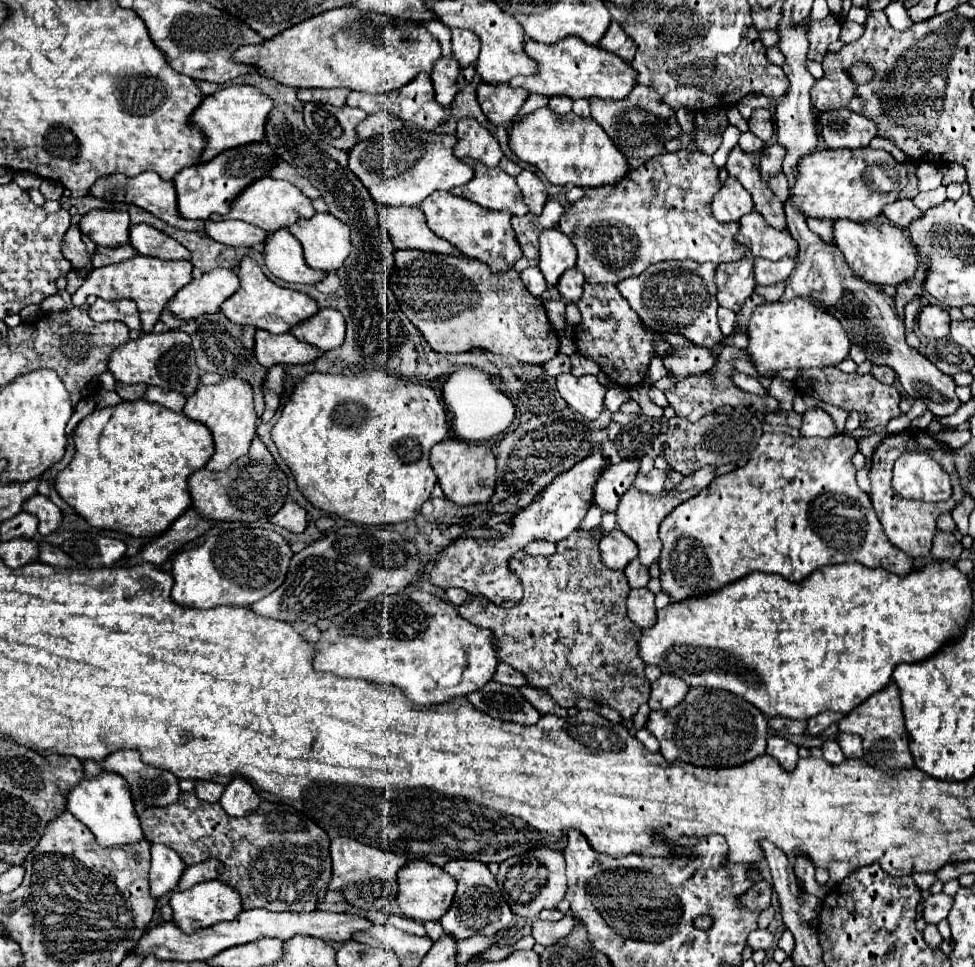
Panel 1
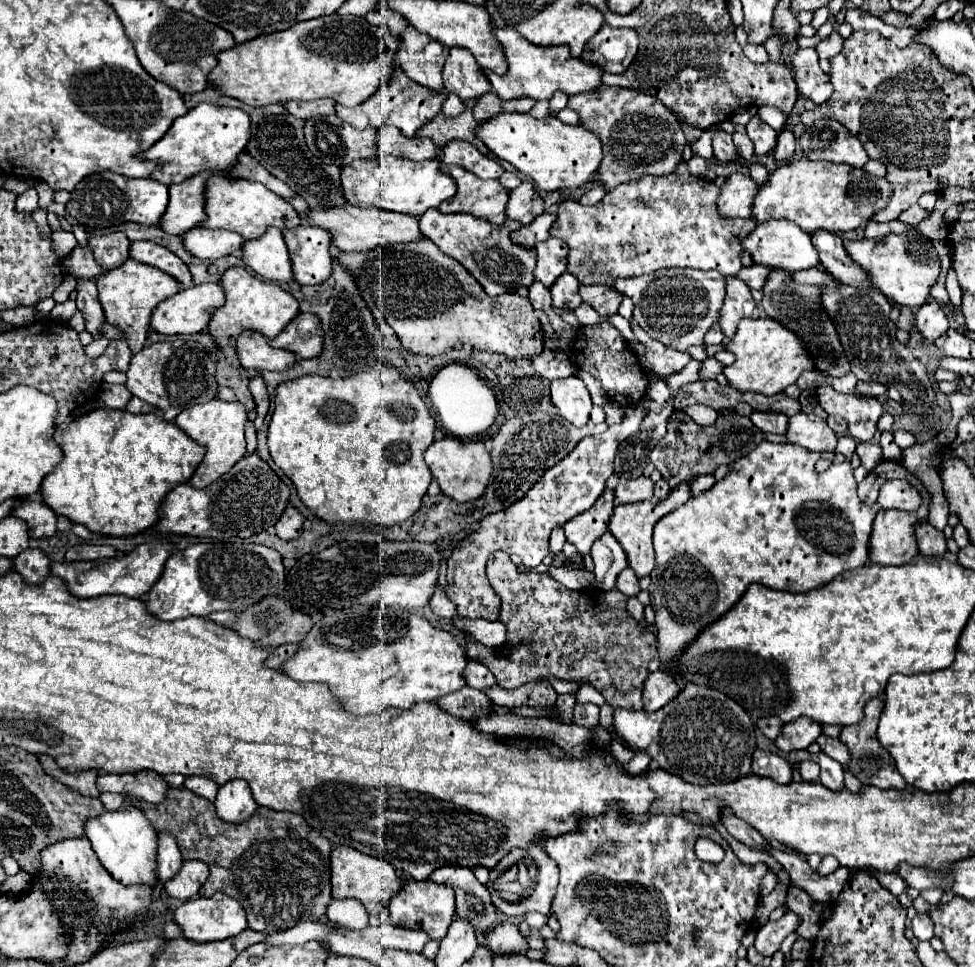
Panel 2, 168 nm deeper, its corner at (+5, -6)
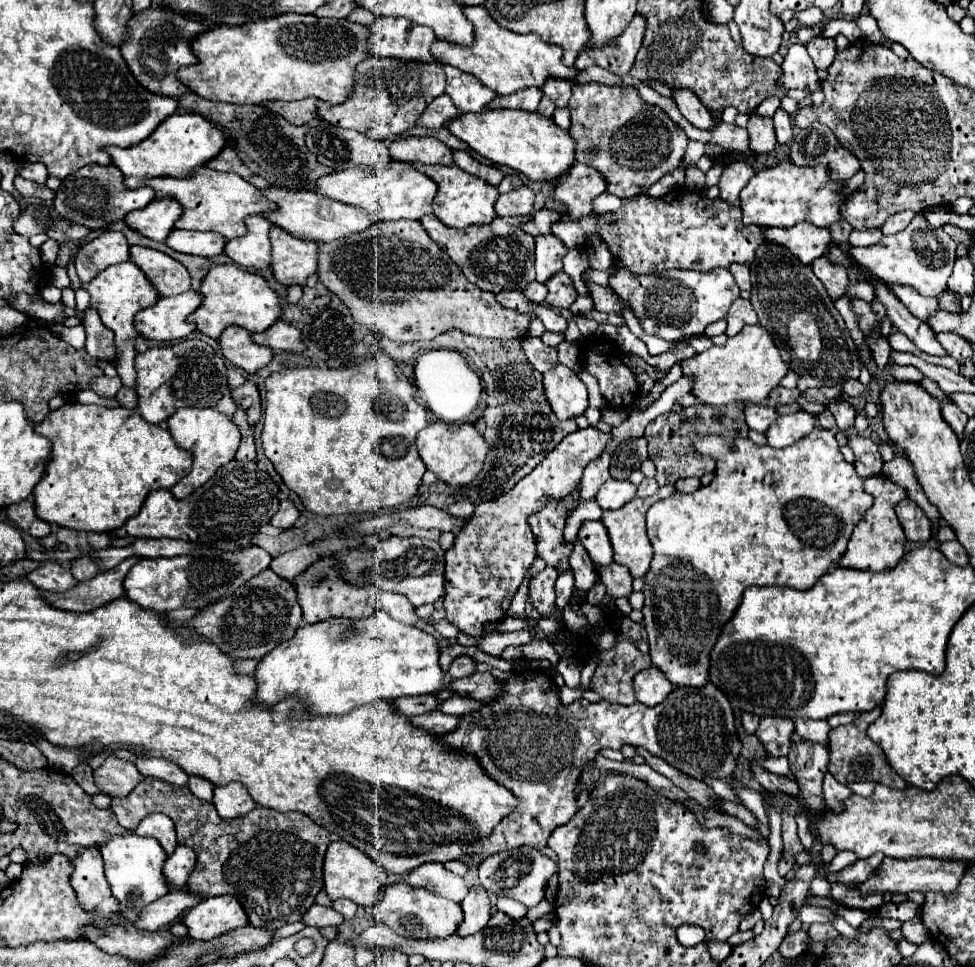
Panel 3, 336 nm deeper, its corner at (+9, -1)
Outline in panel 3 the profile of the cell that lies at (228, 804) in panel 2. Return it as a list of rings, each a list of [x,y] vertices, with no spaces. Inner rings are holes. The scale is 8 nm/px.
[[[230,782],[226,786],[216,786],[212,802],[220,818],[238,818],[256,806],[256,802],[250,798],[242,782]]]

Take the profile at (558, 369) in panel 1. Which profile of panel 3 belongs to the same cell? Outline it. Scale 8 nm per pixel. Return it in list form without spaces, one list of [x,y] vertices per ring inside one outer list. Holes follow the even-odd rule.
[[[524,338],[522,340],[522,348],[526,358],[530,360],[530,364],[538,370],[538,372],[548,372],[554,366],[558,366],[558,350],[546,346],[540,338]]]

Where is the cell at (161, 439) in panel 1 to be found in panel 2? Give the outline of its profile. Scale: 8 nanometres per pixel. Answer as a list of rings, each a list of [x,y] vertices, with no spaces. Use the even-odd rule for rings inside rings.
[[[96,409],[96,411],[90,411],[86,415],[80,415],[76,419],[72,419],[70,423],[66,423],[62,429],[56,427],[56,433],[54,433],[54,441],[62,447],[64,451],[64,459],[60,461],[60,465],[50,473],[46,475],[46,479],[42,481],[42,487],[40,487],[40,493],[42,493],[42,501],[58,515],[64,515],[68,517],[72,523],[80,523],[84,525],[86,529],[94,531],[94,533],[102,533],[102,535],[112,535],[112,537],[128,537],[128,535],[136,535],[136,533],[142,533],[144,529],[150,529],[156,521],[158,521],[158,511],[160,511],[160,503],[162,499],[166,497],[168,491],[172,491],[176,485],[182,485],[186,483],[192,473],[196,471],[196,467],[200,465],[200,461],[204,459],[204,447],[194,443],[180,427],[176,427],[174,423],[168,423],[164,421],[160,415],[156,413],[146,413],[146,415],[132,415],[124,409]]]

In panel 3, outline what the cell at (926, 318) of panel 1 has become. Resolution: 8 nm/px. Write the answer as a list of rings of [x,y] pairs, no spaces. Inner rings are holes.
[[[890,286],[894,294],[898,294],[898,300],[922,322],[928,322],[928,318],[938,310],[936,298],[922,298],[916,290],[910,290],[908,286]]]

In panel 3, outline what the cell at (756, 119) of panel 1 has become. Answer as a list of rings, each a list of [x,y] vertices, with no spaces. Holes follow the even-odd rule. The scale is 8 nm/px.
[[[752,114],[748,120],[748,134],[750,134],[750,150],[756,154],[768,154],[776,146],[772,118]]]

